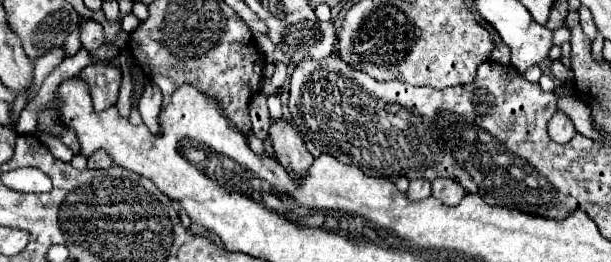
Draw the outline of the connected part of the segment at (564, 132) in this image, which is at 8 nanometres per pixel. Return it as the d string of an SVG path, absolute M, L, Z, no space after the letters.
M557 110L557 112L553 114L553 118L549 120L549 136L551 136L555 142L565 144L565 142L569 142L575 134L577 134L577 130L575 130L571 118L569 118L565 112Z

